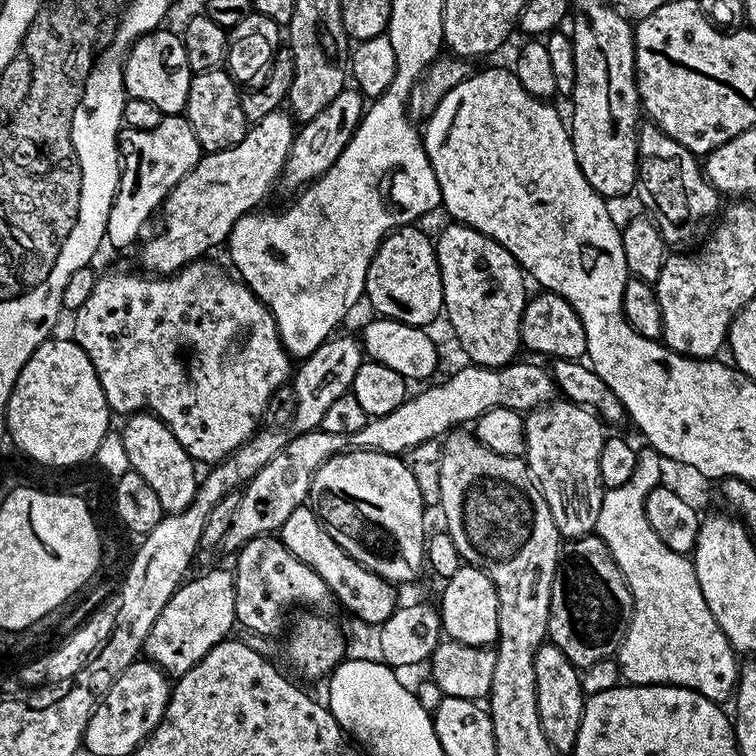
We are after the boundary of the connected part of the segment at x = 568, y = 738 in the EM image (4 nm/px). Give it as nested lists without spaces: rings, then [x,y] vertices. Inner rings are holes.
[[[551,642],[541,644],[534,654],[534,678],[538,694],[538,718],[542,726],[542,734],[550,742],[550,746],[558,754],[571,753],[578,742],[578,730],[582,726],[582,714],[586,693],[582,683],[581,669],[576,668]]]

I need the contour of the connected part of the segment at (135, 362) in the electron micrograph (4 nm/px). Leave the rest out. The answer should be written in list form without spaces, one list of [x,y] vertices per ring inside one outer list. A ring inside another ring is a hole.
[[[204,258],[194,260],[179,272],[163,278],[157,278],[152,274],[141,274],[139,271],[138,273],[108,272],[105,276],[103,273],[96,281],[94,294],[90,294],[90,298],[86,298],[86,302],[82,302],[82,306],[75,309],[73,316],[76,317],[72,320],[70,336],[78,346],[82,346],[82,350],[86,350],[86,358],[94,362],[94,374],[98,374],[98,382],[102,382],[106,402],[113,413],[135,414],[145,410],[151,412],[168,427],[170,434],[174,434],[174,438],[178,438],[178,442],[186,449],[193,461],[201,465],[204,463],[204,466],[215,466],[256,435],[258,431],[256,423],[261,423],[265,419],[268,403],[271,396],[275,394],[276,388],[289,383],[294,372],[294,360],[288,355],[284,343],[280,340],[280,331],[270,309],[266,308],[260,299],[245,286],[243,280],[235,275],[227,276],[218,265],[207,264],[208,262]],[[236,339],[244,340],[244,344],[236,348]]]

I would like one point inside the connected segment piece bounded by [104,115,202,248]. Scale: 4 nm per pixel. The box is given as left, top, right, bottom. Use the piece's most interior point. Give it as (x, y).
(153, 161)

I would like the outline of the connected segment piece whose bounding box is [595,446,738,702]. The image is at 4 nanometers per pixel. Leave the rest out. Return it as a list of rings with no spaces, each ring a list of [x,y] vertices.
[[[651,446],[639,449],[634,474],[622,486],[605,491],[602,506],[598,510],[595,535],[602,537],[618,570],[626,578],[632,595],[632,617],[626,630],[626,638],[620,644],[618,663],[621,677],[629,684],[674,684],[677,688],[689,688],[717,702],[731,701],[736,690],[738,656],[732,651],[726,634],[714,622],[714,614],[702,598],[702,586],[698,586],[695,563],[685,553],[670,550],[650,526],[644,503],[650,490],[661,487],[660,464],[662,457]]]

